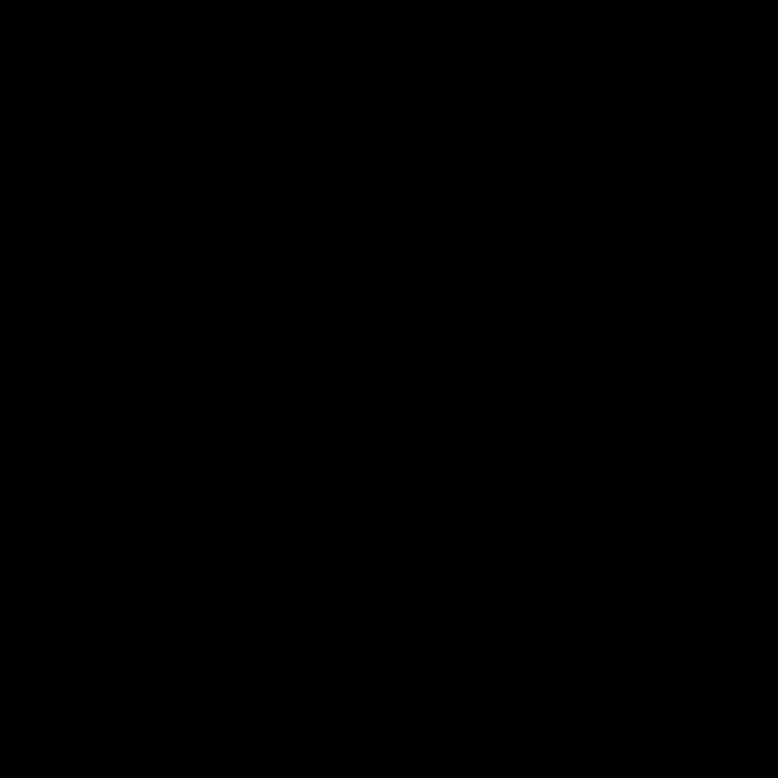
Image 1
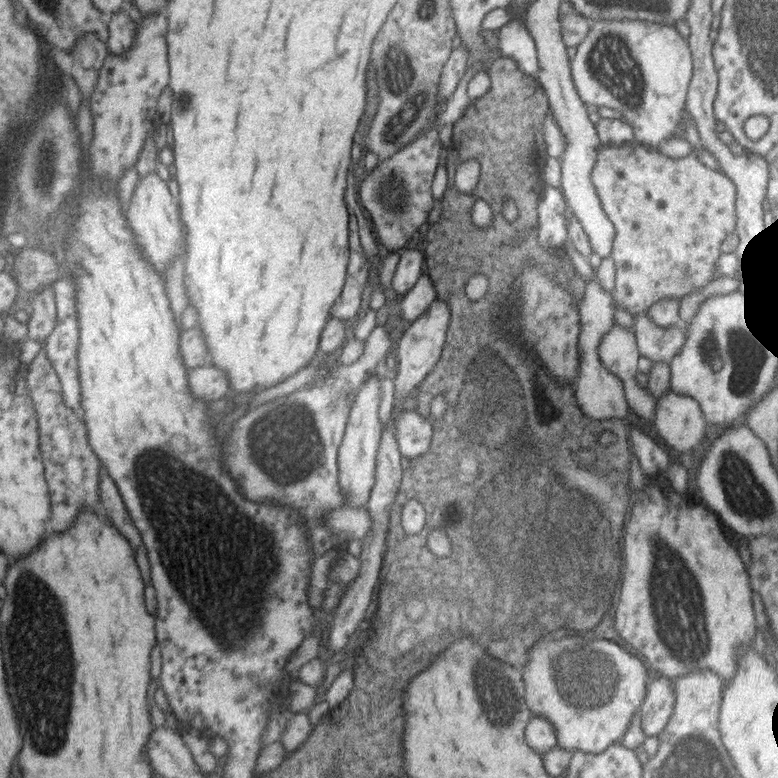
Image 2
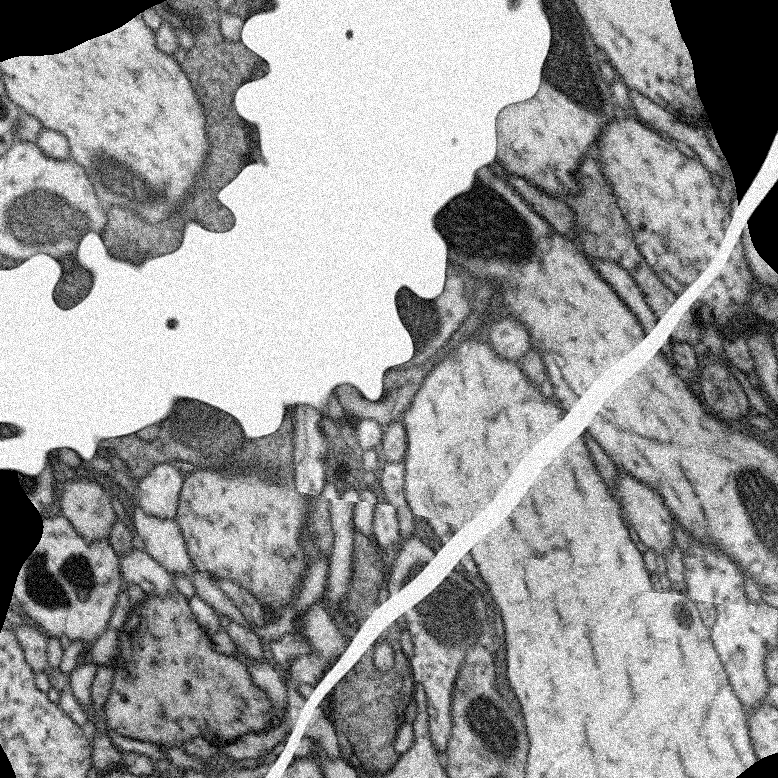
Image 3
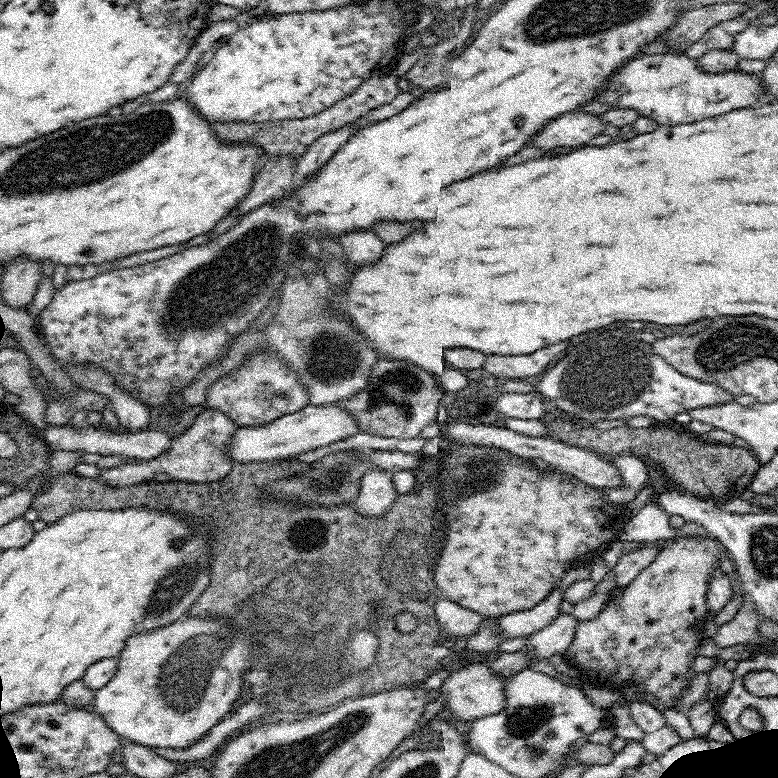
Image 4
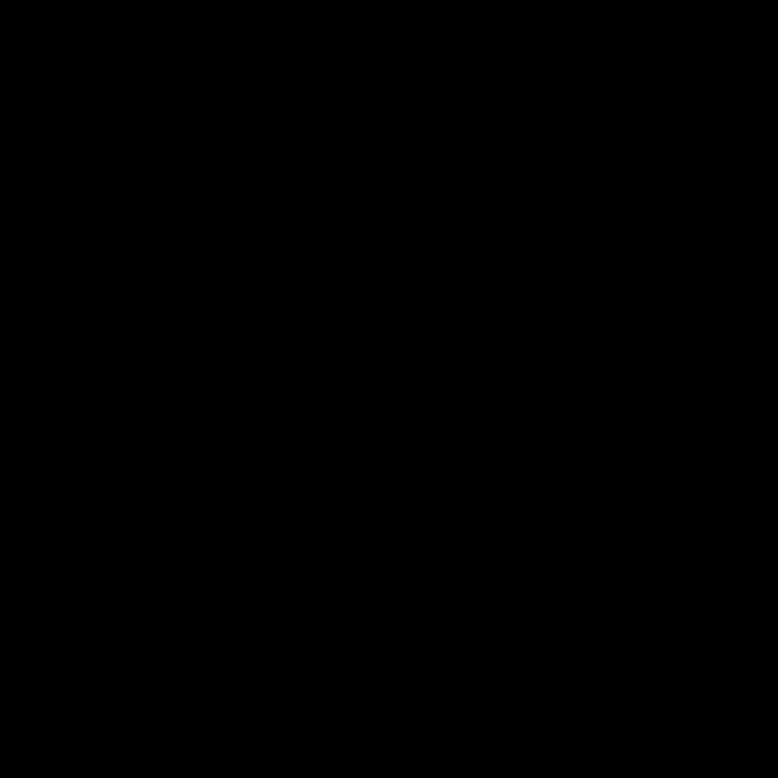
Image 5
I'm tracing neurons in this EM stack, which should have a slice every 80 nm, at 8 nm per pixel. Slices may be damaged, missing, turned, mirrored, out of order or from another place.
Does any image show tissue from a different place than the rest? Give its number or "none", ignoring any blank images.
none

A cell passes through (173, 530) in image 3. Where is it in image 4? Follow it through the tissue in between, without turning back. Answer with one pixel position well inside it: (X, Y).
(532, 620)

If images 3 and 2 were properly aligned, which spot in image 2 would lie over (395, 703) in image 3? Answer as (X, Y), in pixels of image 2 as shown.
(476, 123)

